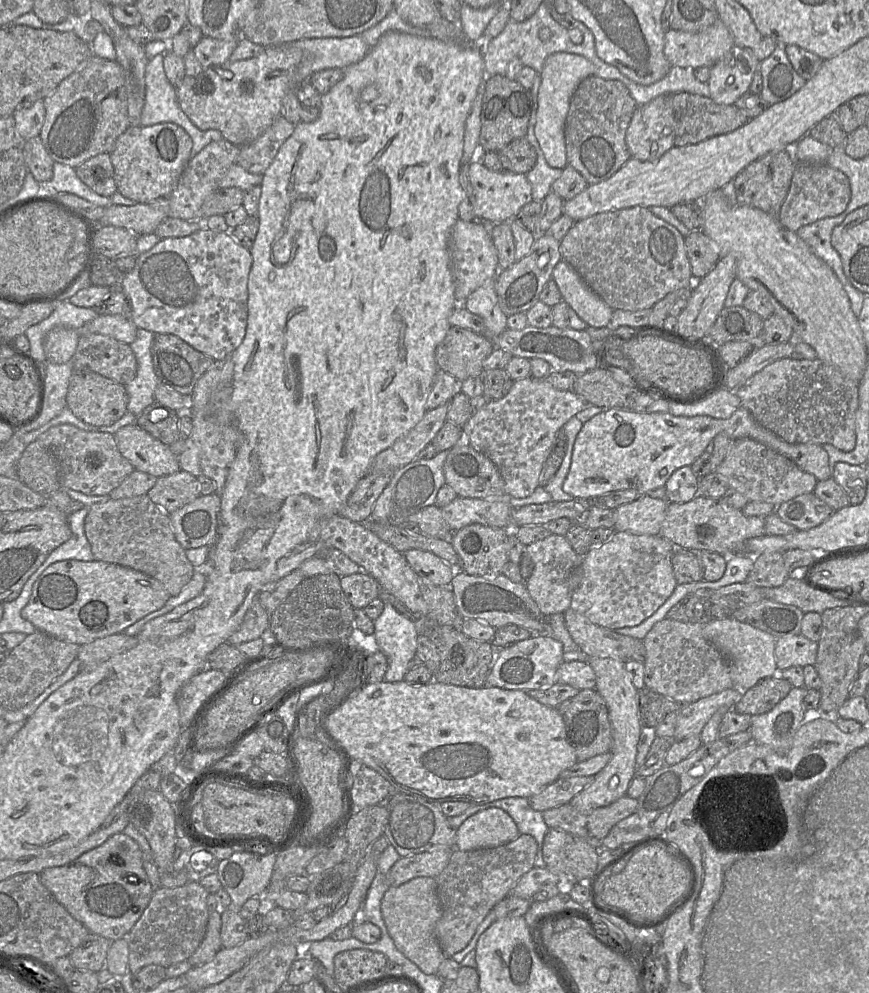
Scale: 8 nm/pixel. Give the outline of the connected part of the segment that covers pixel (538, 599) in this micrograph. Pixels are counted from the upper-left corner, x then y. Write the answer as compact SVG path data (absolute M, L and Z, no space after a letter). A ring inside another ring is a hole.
M552 533L542 540L527 545L526 552L533 562L533 571L524 582L531 598L544 616L563 614L570 608L569 579L578 567L580 557L570 546L565 536Z

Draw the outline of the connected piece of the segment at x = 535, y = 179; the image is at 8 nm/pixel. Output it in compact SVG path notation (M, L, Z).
M532 115L528 124L526 139L534 148L537 160L535 166L526 174L526 177L532 188L532 200L542 202L546 195L552 191L552 184L561 176L563 169L548 165L534 134L535 122L535 115Z

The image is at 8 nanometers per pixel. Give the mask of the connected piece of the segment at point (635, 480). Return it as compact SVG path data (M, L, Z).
M743 407L727 419L678 417L669 413L639 413L613 408L605 409L583 424L574 443L563 491L575 499L591 501L610 492L634 489L635 485L649 485L649 489L665 487L670 476L683 466L691 466L719 433L726 434L731 440L755 440L788 458L801 470L815 476L817 481L832 477L828 454L821 445L790 444L758 424Z

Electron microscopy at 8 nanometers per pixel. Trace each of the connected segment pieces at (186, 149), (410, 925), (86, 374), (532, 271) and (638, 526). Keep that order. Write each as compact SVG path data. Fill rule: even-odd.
M174 123L130 127L121 134L110 153L117 190L136 203L148 203L169 197L192 158L192 139Z
M417 877L400 886L390 886L382 898L381 913L396 948L425 974L437 975L446 957L435 936L435 926L441 916L436 878Z
M74 369L66 396L67 407L83 422L93 426L110 426L127 411L126 387L89 369Z
M547 233L537 235L528 255L516 261L506 270L499 270L495 278L495 290L500 308L507 317L513 314L526 313L540 301L543 287L552 279L554 267L562 260L559 244L559 241Z
M647 494L614 510L614 531L659 535L668 508L666 498Z

